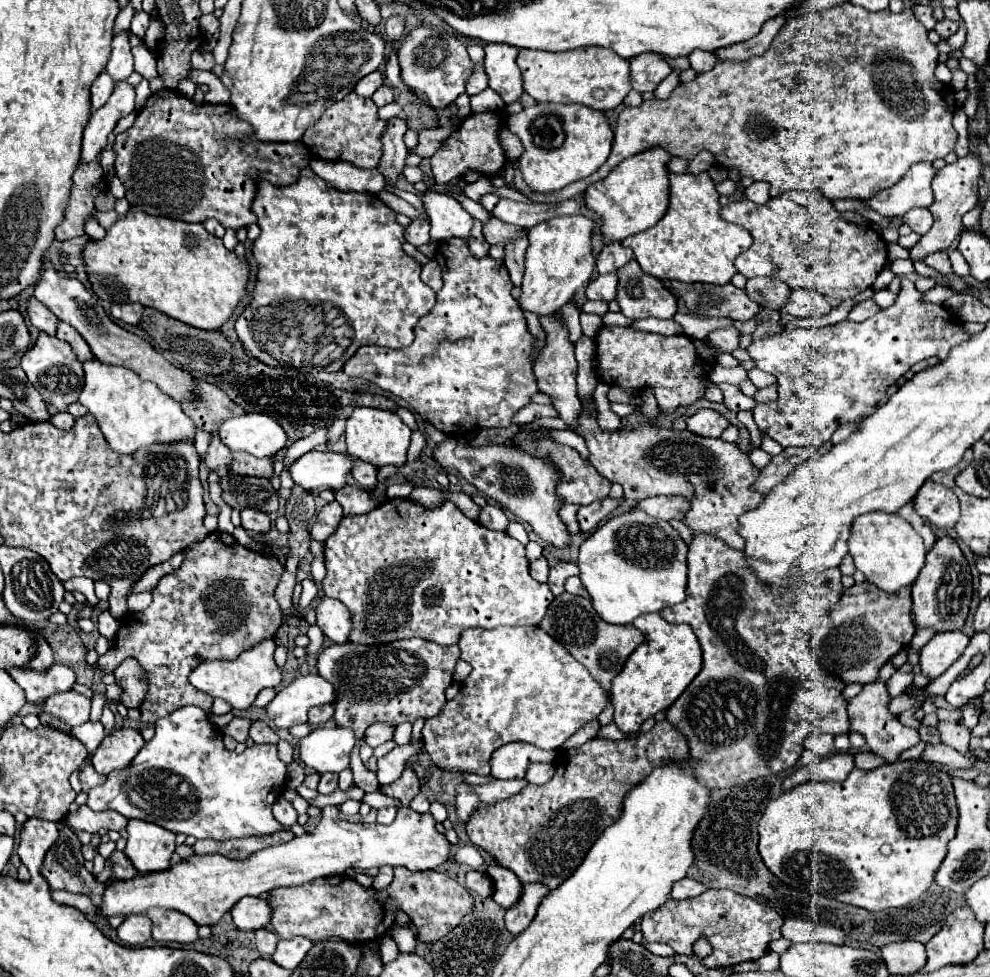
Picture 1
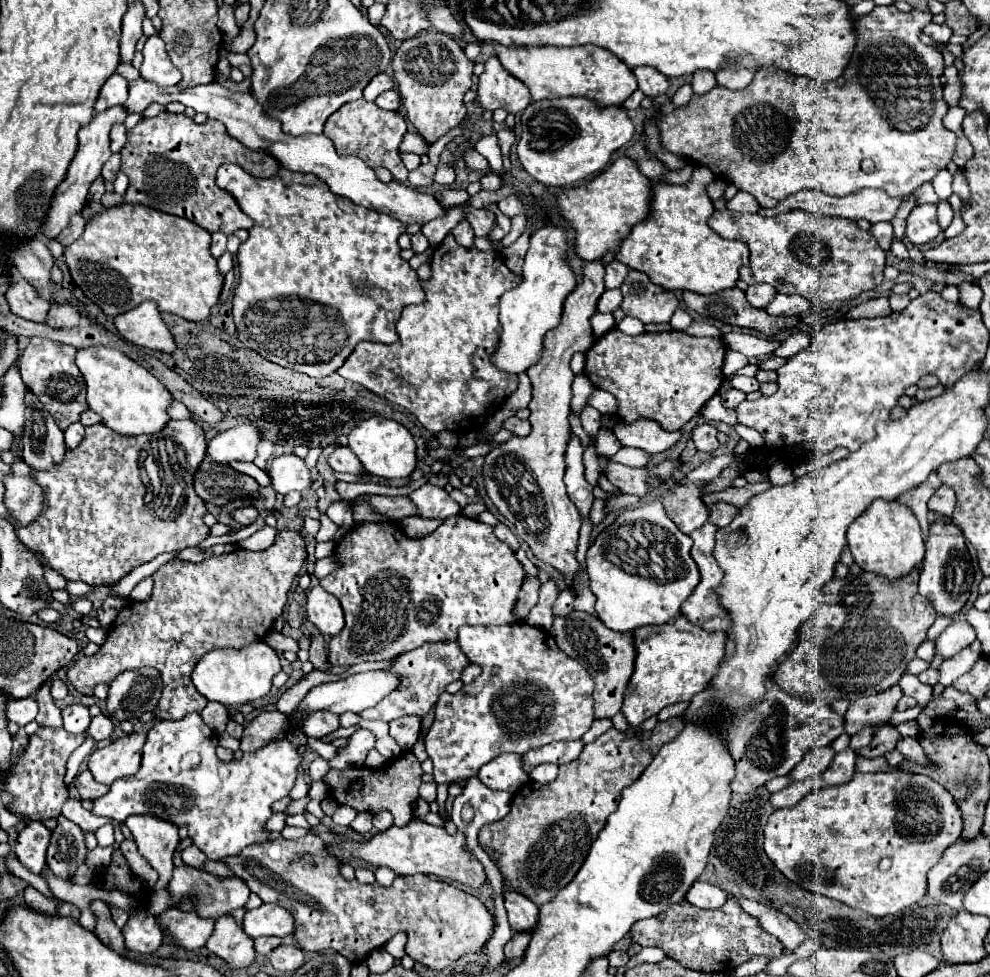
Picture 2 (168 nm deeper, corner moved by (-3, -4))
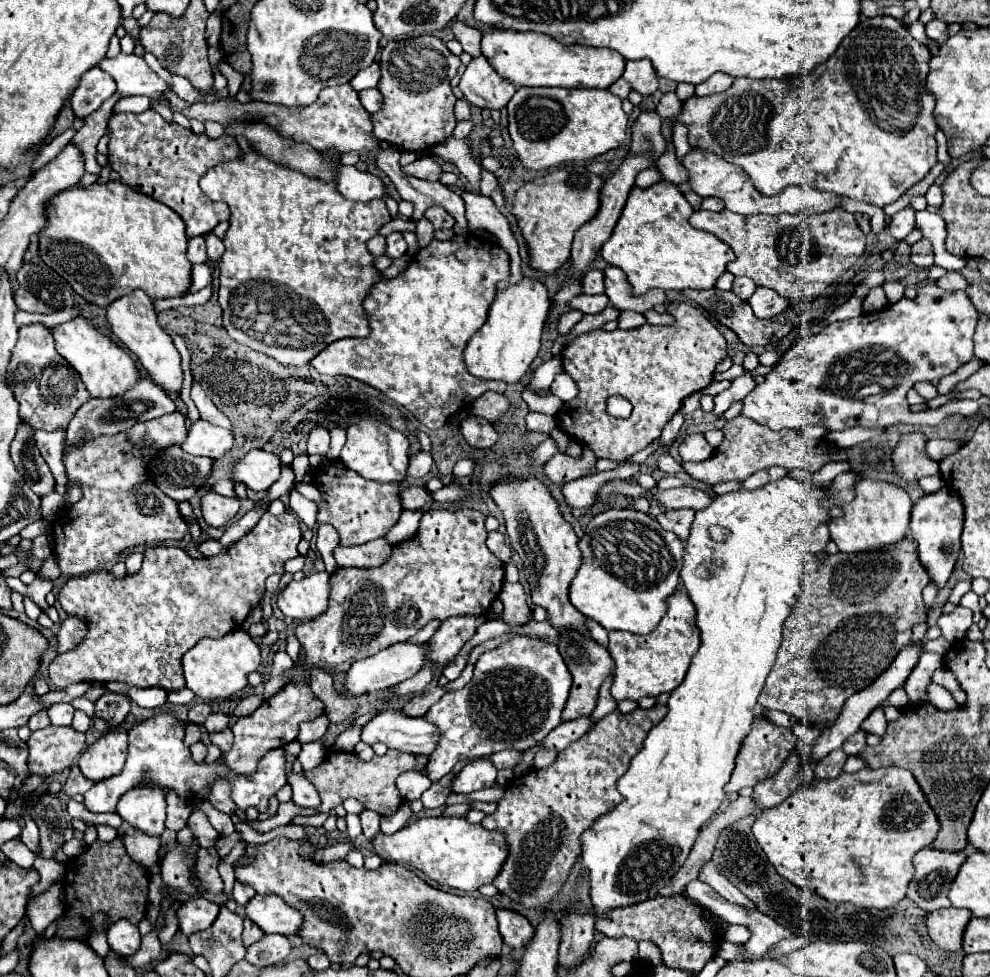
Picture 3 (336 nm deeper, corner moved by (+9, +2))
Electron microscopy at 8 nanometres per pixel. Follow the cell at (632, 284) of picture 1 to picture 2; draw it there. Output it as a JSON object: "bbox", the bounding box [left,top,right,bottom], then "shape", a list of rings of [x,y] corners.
{"bbox":[621,270,679,322],"shape":[[[629,270],[621,286],[623,302],[621,310],[627,316],[633,316],[641,322],[669,322],[679,302],[673,292],[663,290],[657,284],[651,284],[647,274]]]}

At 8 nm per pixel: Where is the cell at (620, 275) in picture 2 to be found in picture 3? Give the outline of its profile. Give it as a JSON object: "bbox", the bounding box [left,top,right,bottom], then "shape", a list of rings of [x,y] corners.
{"bbox":[583,270,605,294],"shape":[[[589,270],[585,276],[583,276],[583,294],[603,294],[605,292],[605,274],[603,270]]]}

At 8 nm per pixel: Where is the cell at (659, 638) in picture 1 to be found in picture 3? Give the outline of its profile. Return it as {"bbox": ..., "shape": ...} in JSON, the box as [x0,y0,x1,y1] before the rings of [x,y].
{"bbox":[609,592,701,700],"shape":[[[675,592],[669,600],[669,610],[657,628],[645,636],[633,632],[609,632],[609,652],[615,660],[615,674],[611,696],[621,700],[641,700],[645,696],[659,696],[663,692],[673,692],[685,678],[693,654],[701,646],[701,632],[695,624],[695,606],[685,592]]]}

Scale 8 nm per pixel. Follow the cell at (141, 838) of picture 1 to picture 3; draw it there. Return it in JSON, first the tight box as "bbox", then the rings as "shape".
{"bbox":[117,788,165,836],"shape":[[[159,788],[131,790],[119,800],[117,814],[147,836],[161,836],[165,830],[165,794]]]}

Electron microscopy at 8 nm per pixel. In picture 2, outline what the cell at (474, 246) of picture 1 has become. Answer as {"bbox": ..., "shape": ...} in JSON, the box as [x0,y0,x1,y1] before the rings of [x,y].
{"bbox":[451,220,475,248],"shape":[[[461,220],[461,222],[451,230],[451,234],[453,234],[453,238],[457,240],[457,244],[461,244],[461,246],[465,246],[465,248],[473,248],[473,238],[475,238],[475,234],[473,234],[471,224],[469,224],[467,220]]]}

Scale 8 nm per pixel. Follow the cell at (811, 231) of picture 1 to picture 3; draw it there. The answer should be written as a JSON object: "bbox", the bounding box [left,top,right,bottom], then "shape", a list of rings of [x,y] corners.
{"bbox":[689,210,867,300],"shape":[[[695,210],[689,218],[689,224],[697,230],[705,230],[715,234],[717,238],[723,238],[727,242],[737,260],[727,264],[727,270],[733,276],[749,276],[757,286],[765,286],[781,294],[783,298],[789,300],[815,300],[819,298],[835,280],[847,272],[863,254],[867,248],[867,238],[863,230],[857,224],[855,214],[849,214],[845,210],[835,210],[819,216],[803,216],[803,214],[779,214],[779,216],[769,216],[769,214],[755,214],[755,216],[741,216],[731,210],[721,210],[721,212],[707,212],[707,210]]]}

